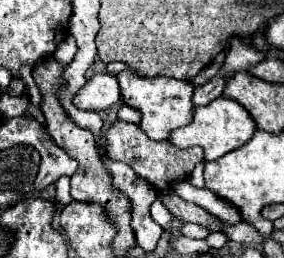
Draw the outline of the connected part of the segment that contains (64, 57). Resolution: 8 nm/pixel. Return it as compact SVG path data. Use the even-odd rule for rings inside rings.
M68 37L64 43L60 43L60 47L56 49L56 55L54 55L54 59L56 59L56 63L60 65L60 67L66 67L70 61L72 61L72 57L76 55L76 41L72 39L72 37Z

